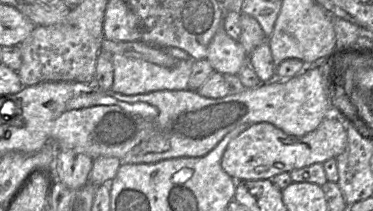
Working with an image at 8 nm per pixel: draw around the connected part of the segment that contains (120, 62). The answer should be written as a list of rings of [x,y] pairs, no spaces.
[[[176,47],[162,48],[167,54],[179,60],[174,67],[166,68],[141,59],[133,59],[121,54],[113,54],[112,64],[114,78],[110,90],[123,95],[145,94],[161,90],[187,90],[194,60],[182,49]]]

